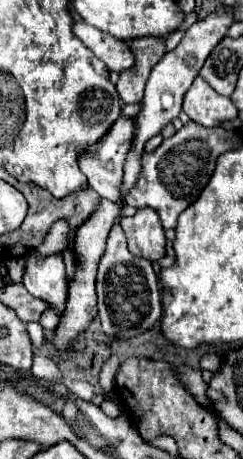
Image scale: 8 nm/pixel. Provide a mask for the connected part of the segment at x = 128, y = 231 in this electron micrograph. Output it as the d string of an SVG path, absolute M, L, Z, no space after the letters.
M141 208L133 218L121 218L131 254L157 262L165 256L165 232L153 208Z

